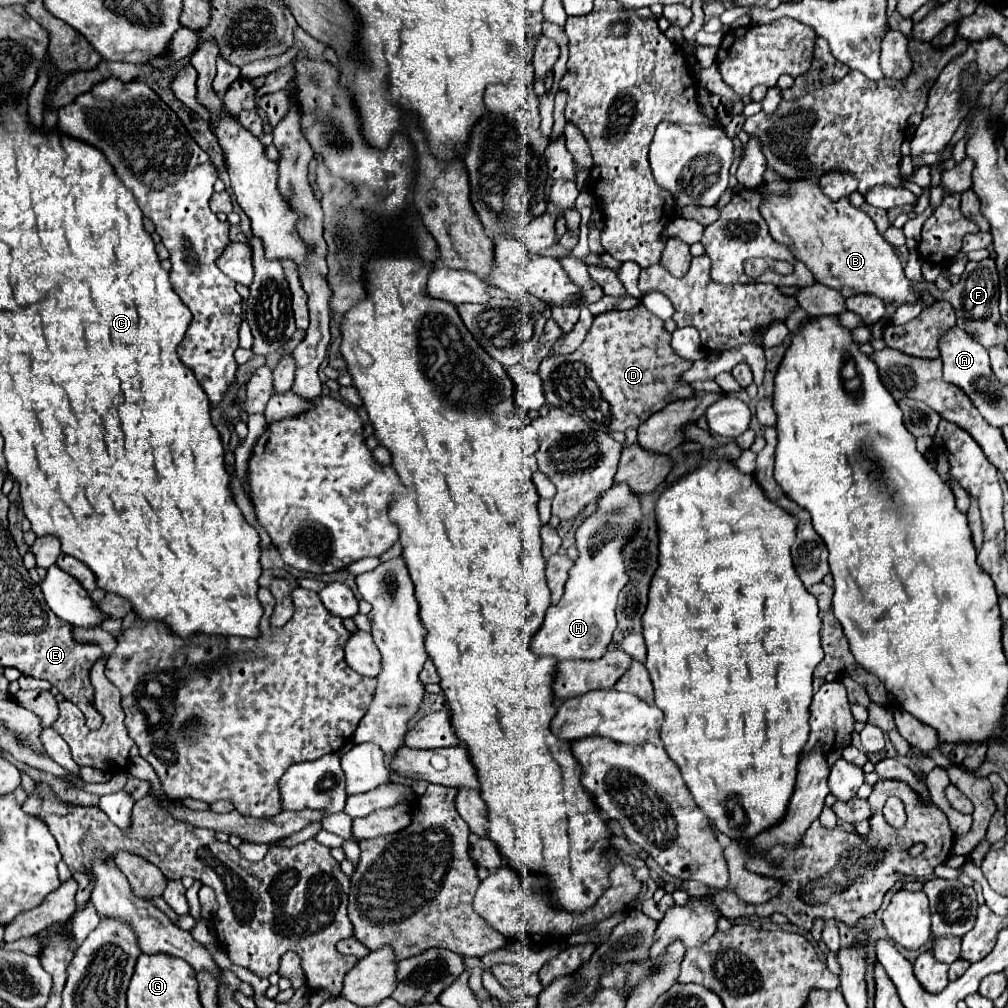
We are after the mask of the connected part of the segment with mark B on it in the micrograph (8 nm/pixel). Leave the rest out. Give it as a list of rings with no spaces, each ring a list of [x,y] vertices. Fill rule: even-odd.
[[[799,179],[799,181],[787,181],[787,183],[789,183],[789,191],[781,193],[781,195],[767,191],[765,183],[757,185],[757,191],[763,197],[759,211],[761,211],[761,217],[767,221],[771,237],[777,243],[789,247],[791,253],[795,255],[795,259],[799,259],[807,265],[807,269],[813,273],[817,283],[827,285],[831,289],[837,289],[843,297],[849,297],[855,293],[873,293],[873,295],[881,297],[885,303],[893,301],[893,303],[901,305],[901,303],[917,301],[917,295],[911,291],[911,281],[905,277],[903,265],[901,265],[897,253],[877,233],[877,227],[867,213],[853,207],[847,197],[843,197],[839,201],[831,201],[831,199],[823,197],[817,181]]]

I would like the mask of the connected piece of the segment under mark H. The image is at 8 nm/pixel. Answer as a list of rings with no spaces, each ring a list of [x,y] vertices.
[[[613,485],[599,499],[599,509],[577,529],[579,559],[569,571],[561,601],[547,609],[541,629],[531,639],[531,651],[555,659],[589,659],[603,657],[617,627],[615,607],[617,593],[625,587],[627,571],[623,563],[623,545],[639,527],[641,509],[637,495],[625,485]]]

